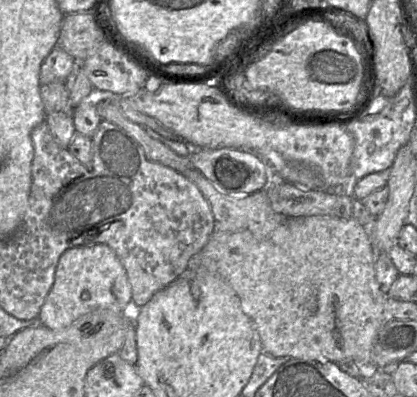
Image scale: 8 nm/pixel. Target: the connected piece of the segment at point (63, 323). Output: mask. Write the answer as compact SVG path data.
M106 244L74 246L59 258L53 285L40 309L41 325L62 330L80 317L96 310L110 309L132 312L132 291L122 263Z

